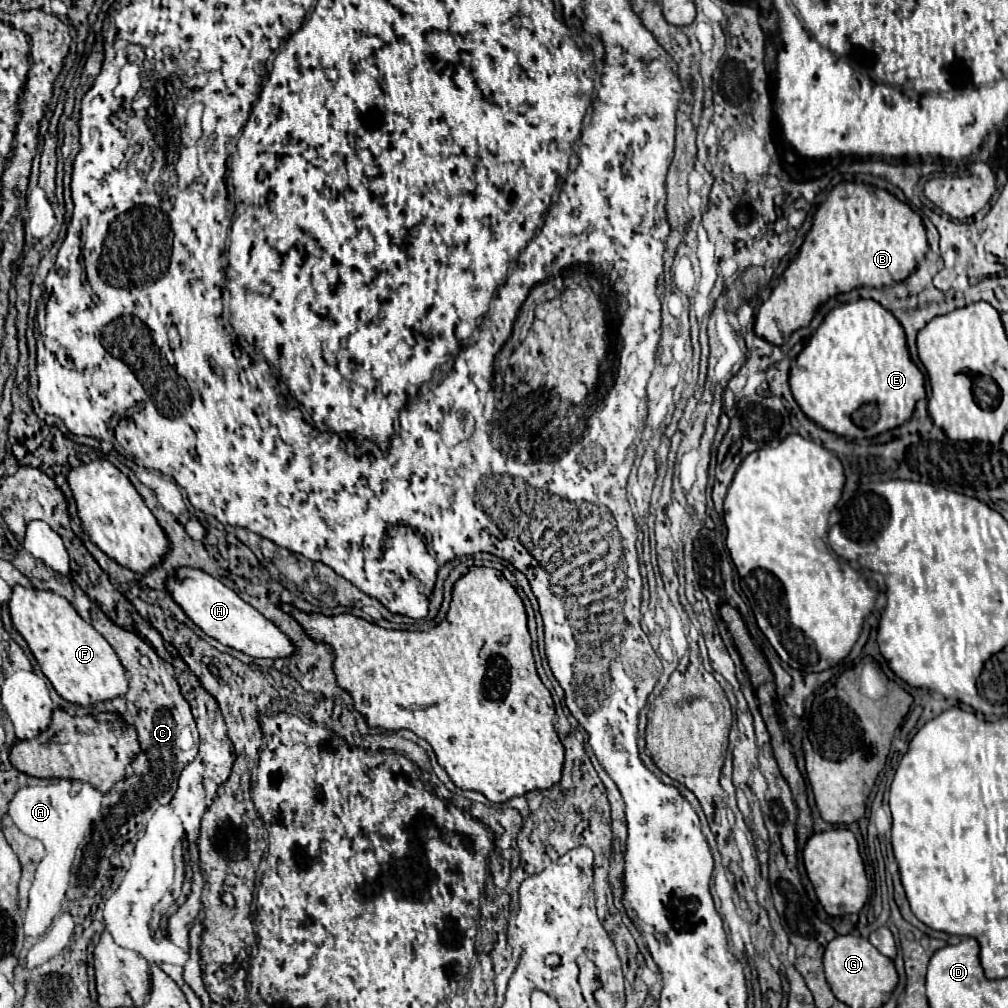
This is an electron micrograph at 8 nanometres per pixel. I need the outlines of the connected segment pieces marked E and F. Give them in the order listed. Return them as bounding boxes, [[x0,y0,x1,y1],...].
[[788,298,926,440],[8,586,128,706]]

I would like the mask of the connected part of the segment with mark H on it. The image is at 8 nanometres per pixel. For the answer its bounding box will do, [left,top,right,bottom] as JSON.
[166,568,294,658]

